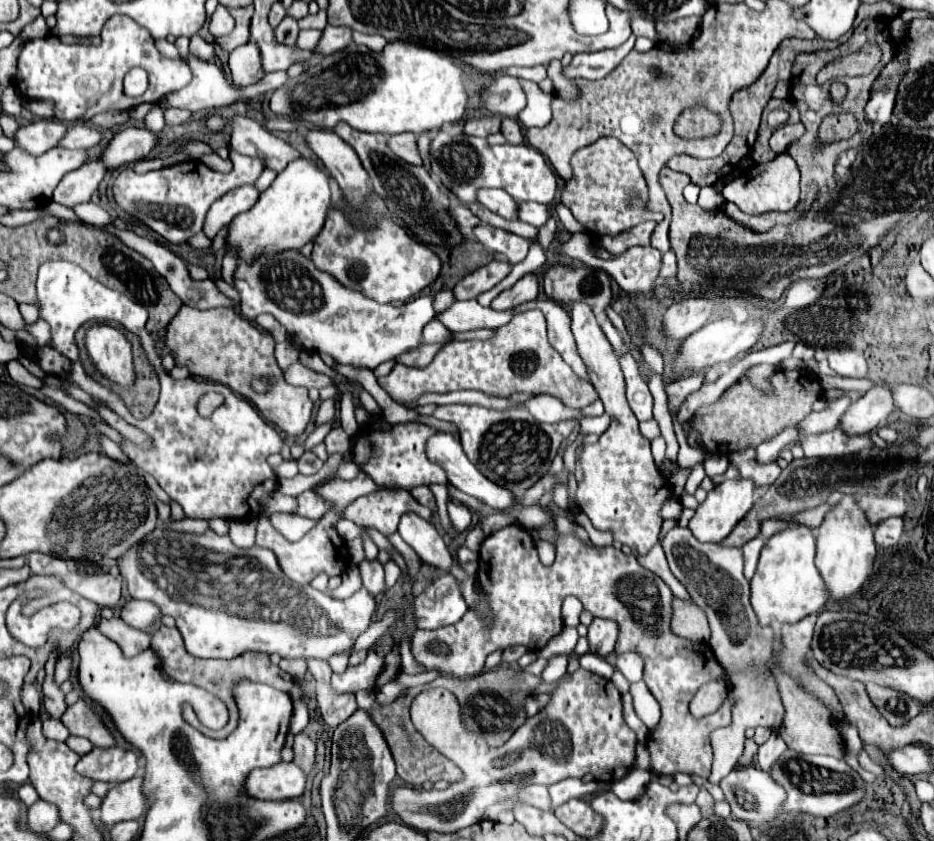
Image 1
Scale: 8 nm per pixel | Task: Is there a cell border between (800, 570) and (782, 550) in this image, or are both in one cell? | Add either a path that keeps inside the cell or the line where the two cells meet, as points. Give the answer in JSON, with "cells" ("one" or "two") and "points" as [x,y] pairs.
{"cells":"one","points":[[790,560]]}

